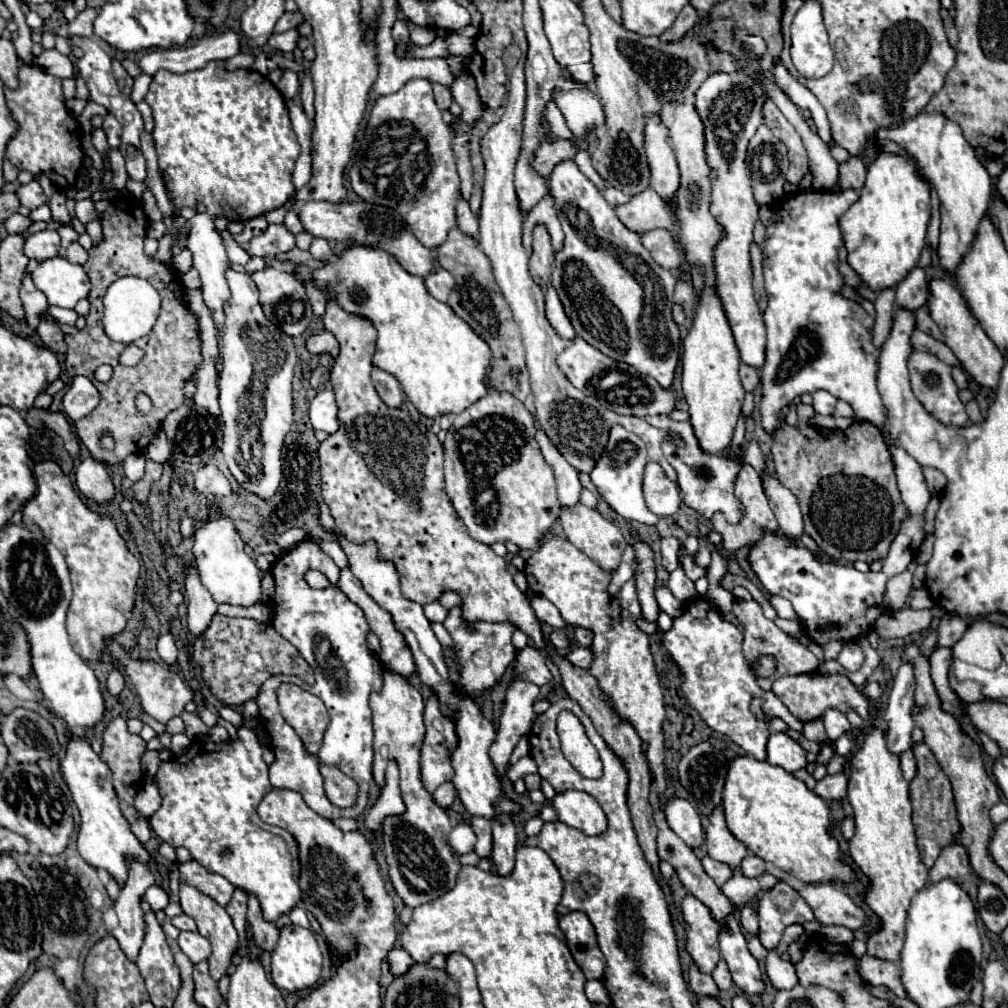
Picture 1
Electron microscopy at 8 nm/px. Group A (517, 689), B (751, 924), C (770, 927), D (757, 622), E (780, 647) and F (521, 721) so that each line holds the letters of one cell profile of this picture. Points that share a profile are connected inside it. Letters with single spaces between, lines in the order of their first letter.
A F
B
C
D E

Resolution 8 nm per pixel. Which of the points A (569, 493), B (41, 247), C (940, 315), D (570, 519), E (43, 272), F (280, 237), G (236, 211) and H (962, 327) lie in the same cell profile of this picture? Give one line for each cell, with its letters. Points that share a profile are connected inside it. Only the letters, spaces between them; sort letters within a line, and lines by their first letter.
A
B
C H
D
E
F
G

